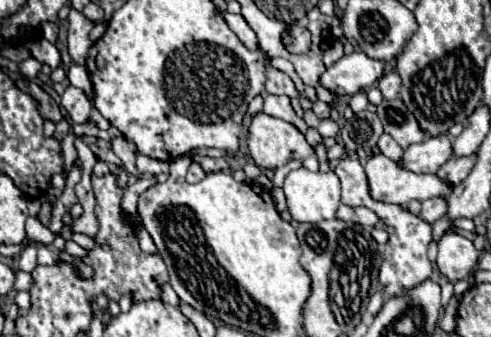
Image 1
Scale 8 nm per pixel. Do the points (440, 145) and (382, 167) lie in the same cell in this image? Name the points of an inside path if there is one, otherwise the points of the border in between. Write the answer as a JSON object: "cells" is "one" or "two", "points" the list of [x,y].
{"cells":"two","points":[[398,162],[398,165],[400,165],[400,167],[404,167],[405,170],[413,171],[414,173],[437,174]]}

